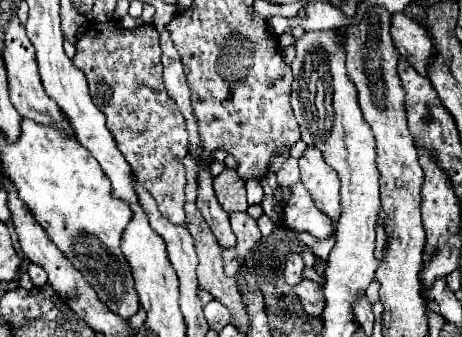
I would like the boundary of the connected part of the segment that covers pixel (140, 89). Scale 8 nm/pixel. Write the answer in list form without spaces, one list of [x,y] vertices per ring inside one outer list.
[[[118,20],[104,22],[104,24],[92,24],[88,28],[88,34],[80,38],[76,44],[76,56],[74,64],[84,72],[92,102],[104,112],[106,126],[112,132],[118,150],[124,154],[126,162],[130,164],[132,172],[138,176],[140,182],[144,182],[144,188],[152,194],[152,198],[158,204],[160,214],[170,220],[172,224],[184,226],[184,166],[182,160],[188,154],[188,132],[184,126],[184,116],[180,110],[176,110],[176,104],[164,90],[162,80],[162,64],[160,64],[160,34],[154,26],[140,26],[126,30],[120,26]]]

